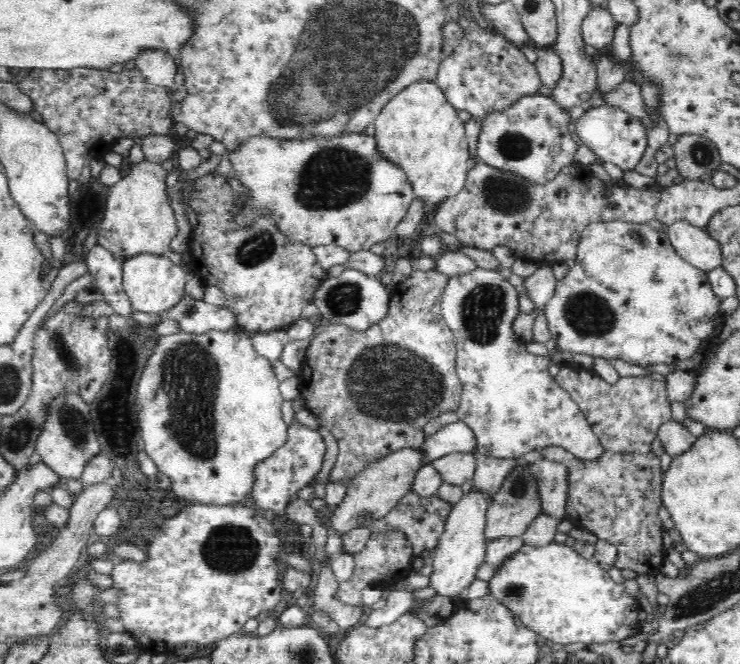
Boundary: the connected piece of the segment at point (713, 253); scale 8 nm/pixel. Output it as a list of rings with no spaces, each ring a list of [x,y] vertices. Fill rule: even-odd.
[[[674,221],[663,229],[686,262],[706,272],[721,264],[721,246],[704,230],[686,221]]]

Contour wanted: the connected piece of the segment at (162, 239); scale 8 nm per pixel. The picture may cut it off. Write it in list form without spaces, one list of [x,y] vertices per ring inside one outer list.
[[[144,157],[142,160],[134,160],[127,168],[126,174],[122,174],[120,180],[108,188],[104,218],[94,234],[95,246],[111,252],[120,263],[124,257],[140,251],[167,254],[171,250],[170,241],[177,231],[166,193],[168,172],[161,163]]]

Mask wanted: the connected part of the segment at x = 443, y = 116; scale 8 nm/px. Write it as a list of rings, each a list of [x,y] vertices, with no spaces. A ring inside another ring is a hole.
[[[416,77],[390,98],[373,120],[378,149],[400,163],[415,196],[422,197],[428,204],[438,204],[456,194],[466,171],[476,162],[469,157],[464,122],[456,112],[435,79]]]

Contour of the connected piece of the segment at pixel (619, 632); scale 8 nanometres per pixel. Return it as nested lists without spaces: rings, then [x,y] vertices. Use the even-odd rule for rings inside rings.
[[[523,541],[515,551],[499,560],[493,573],[484,581],[488,585],[488,594],[510,607],[519,620],[534,629],[543,640],[550,639],[563,645],[583,642],[593,646],[606,641],[620,642],[640,629],[635,622],[636,613],[640,610],[636,599],[630,598],[623,591],[624,586],[616,584],[596,561],[582,557],[573,547],[564,543],[552,541],[545,545],[532,545]]]

